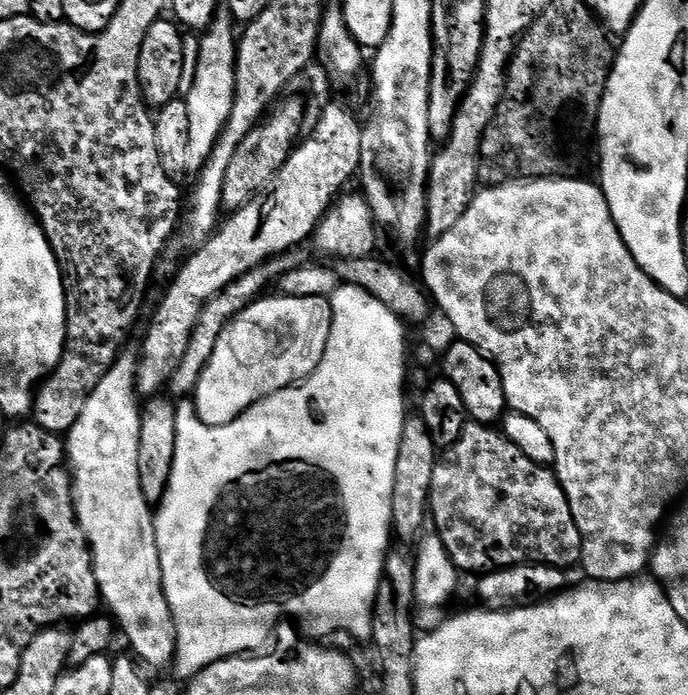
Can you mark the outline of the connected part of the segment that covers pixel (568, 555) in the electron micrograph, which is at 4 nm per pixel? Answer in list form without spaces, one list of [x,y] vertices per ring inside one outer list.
[[[469,422],[458,442],[443,449],[434,466],[428,506],[431,523],[436,523],[434,531],[442,538],[442,546],[446,546],[461,573],[483,574],[498,568],[513,568],[515,564],[548,564],[561,570],[568,570],[571,564],[579,565],[582,538],[555,471],[526,458],[526,454],[495,427]]]

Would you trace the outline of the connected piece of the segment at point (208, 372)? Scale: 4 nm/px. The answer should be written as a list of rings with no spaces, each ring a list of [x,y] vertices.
[[[275,295],[253,300],[249,308],[233,316],[226,330],[222,330],[194,393],[196,416],[206,426],[234,422],[234,418],[270,394],[278,394],[278,390],[305,380],[322,362],[332,325],[331,299]]]

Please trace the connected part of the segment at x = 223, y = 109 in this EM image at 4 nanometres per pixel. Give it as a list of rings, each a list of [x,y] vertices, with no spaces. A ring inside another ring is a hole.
[[[220,14],[199,37],[197,69],[194,70],[193,85],[186,92],[186,114],[190,114],[190,146],[186,149],[186,158],[192,170],[204,167],[230,118],[230,110],[234,110],[238,32],[232,27],[231,15]]]

